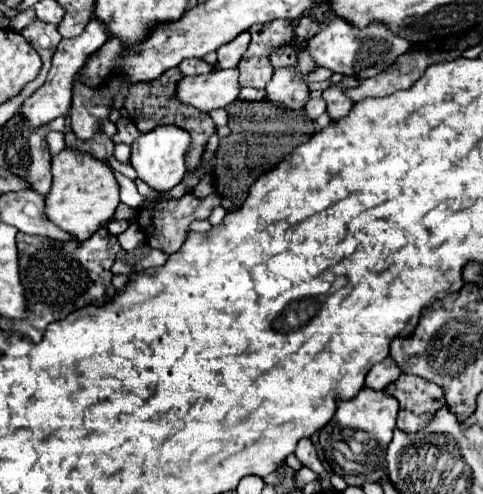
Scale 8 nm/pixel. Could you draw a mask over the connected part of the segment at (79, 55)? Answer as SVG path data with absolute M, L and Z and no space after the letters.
M92 18L86 26L86 30L78 36L78 38L72 38L72 40L62 40L58 44L58 50L54 54L54 60L52 60L52 68L48 72L48 78L44 82L42 88L38 88L30 98L24 100L24 104L20 106L20 110L16 112L20 118L22 118L22 124L28 126L28 128L40 128L48 122L52 122L54 118L58 116L66 116L68 110L70 110L70 102L72 102L72 84L74 84L74 78L76 74L80 72L80 68L86 64L86 58L90 54L94 54L106 40L108 40L110 32L108 28L98 22L98 18Z

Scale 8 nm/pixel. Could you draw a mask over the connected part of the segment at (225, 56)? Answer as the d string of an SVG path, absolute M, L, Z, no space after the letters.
M242 32L232 42L220 46L216 50L218 52L218 66L220 68L234 68L240 62L242 54L246 52L248 44L250 44L250 32Z

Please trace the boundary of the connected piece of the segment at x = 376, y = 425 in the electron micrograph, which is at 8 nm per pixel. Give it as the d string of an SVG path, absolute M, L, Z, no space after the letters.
M362 388L350 400L338 400L336 420L340 426L370 432L382 446L392 440L392 430L396 426L398 400L382 390Z

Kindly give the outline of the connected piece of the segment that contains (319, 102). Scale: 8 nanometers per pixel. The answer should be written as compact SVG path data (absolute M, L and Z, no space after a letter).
M310 98L306 104L306 114L312 116L312 120L316 120L320 114L326 112L326 102L324 98Z

